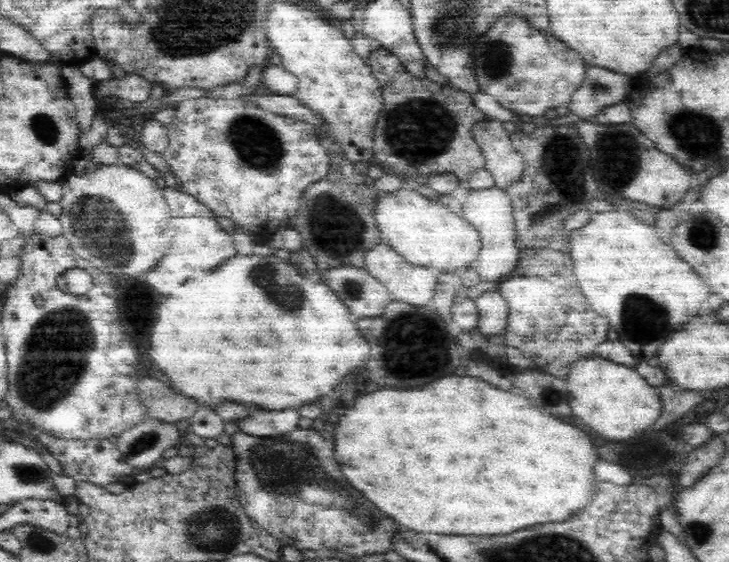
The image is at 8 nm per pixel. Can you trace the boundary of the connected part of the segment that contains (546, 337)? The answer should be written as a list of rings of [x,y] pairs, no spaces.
[[[520,247],[518,258],[514,262],[512,272],[498,284],[499,291],[508,299],[509,319],[503,340],[509,346],[519,348],[527,354],[530,360],[538,368],[558,378],[564,378],[573,364],[580,359],[600,356],[599,348],[602,343],[608,341],[608,330],[611,328],[609,320],[605,316],[594,312],[586,298],[580,294],[580,288],[576,277],[572,274],[572,257],[569,251],[556,250],[553,248]]]

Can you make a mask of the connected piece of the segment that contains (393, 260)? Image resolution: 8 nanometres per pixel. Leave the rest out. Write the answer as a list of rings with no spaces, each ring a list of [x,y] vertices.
[[[374,244],[368,252],[364,252],[364,262],[361,266],[370,276],[387,288],[391,300],[428,305],[429,300],[434,296],[437,273],[426,267],[413,267],[406,263],[402,255],[399,255],[390,245]]]

